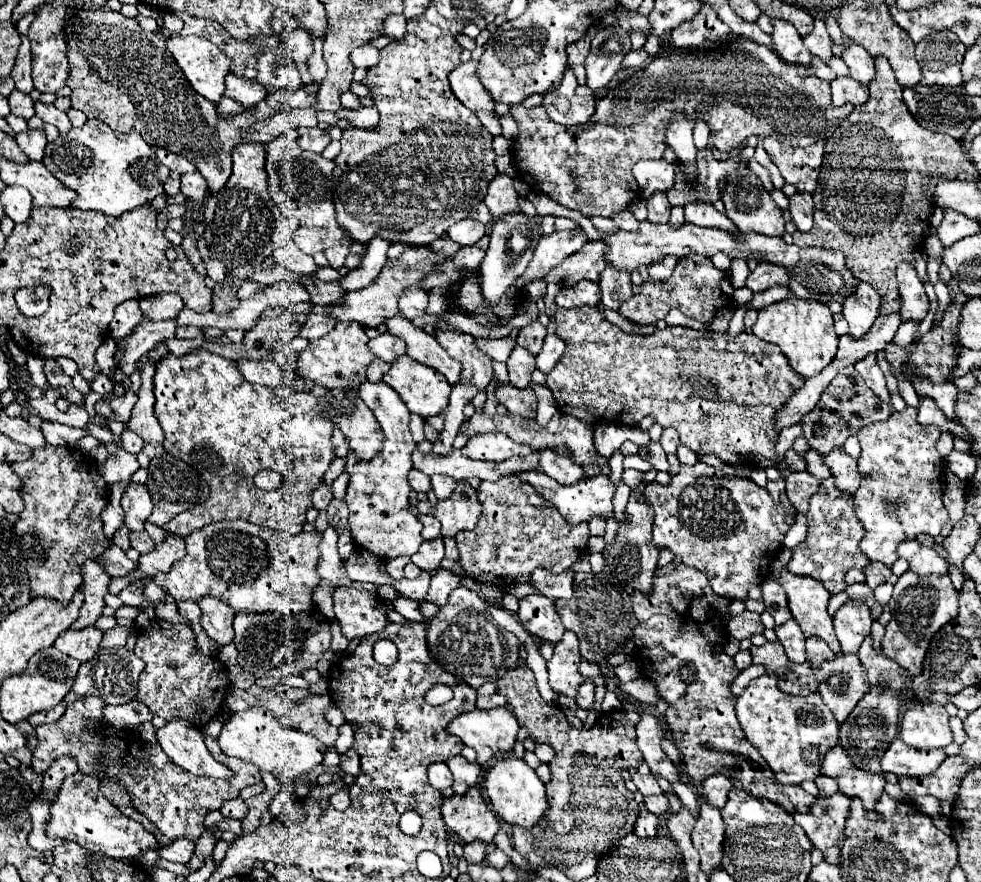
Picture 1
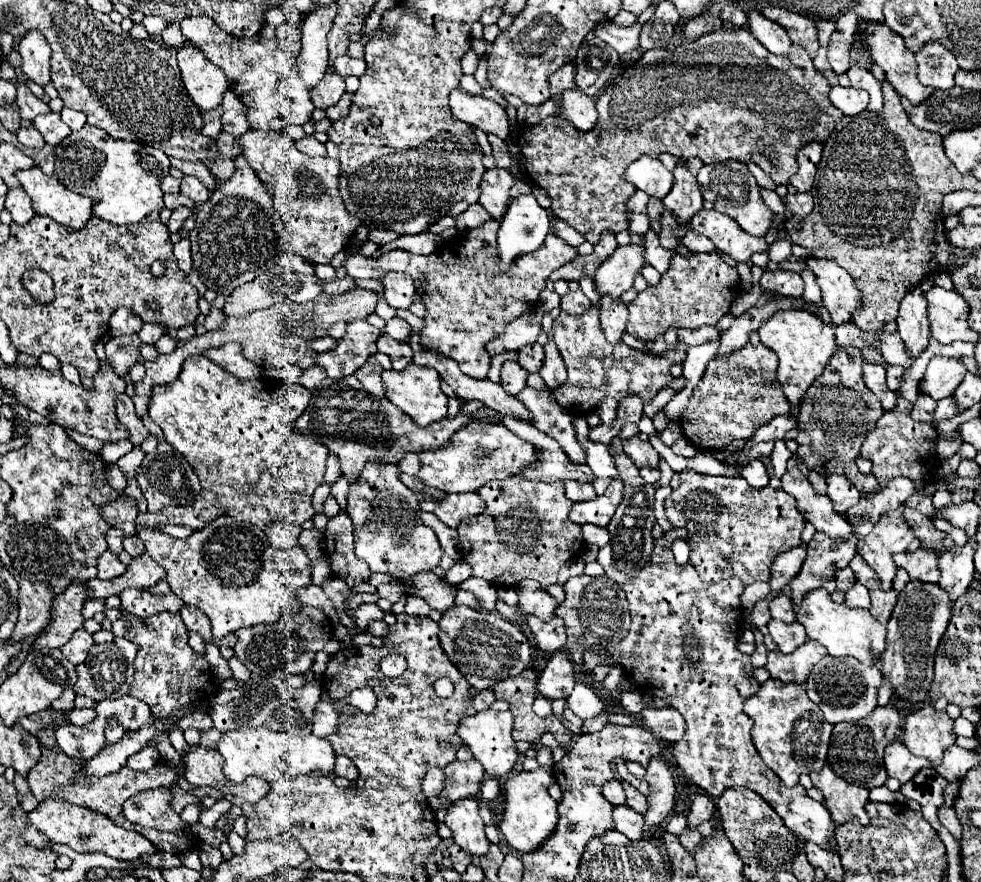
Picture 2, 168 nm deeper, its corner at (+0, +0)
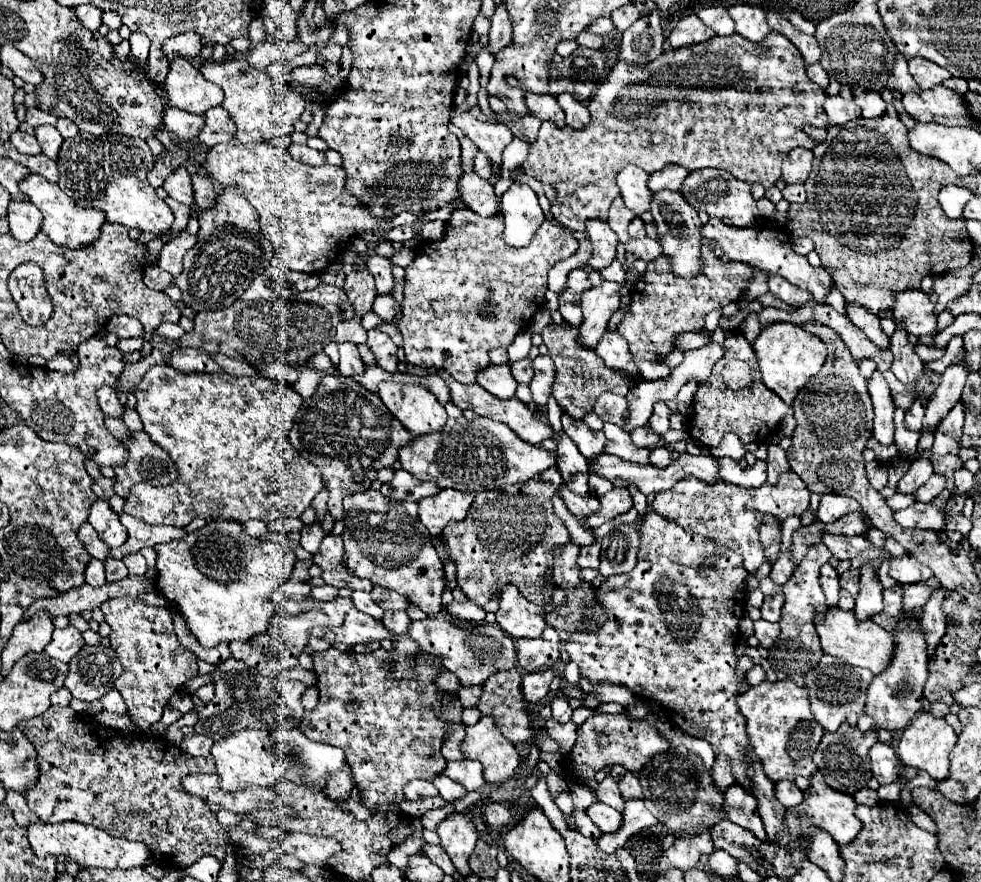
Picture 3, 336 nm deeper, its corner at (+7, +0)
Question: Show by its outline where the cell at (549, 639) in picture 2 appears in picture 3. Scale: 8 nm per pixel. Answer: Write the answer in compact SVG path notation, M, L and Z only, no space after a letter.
M545 629L541 637L537 639L521 639L515 643L517 649L517 665L527 671L539 671L547 669L559 663L559 635L555 629Z

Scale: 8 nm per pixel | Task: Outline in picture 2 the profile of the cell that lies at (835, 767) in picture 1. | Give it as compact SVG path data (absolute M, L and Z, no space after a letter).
M824 765L822 771L812 773L812 783L824 793L824 805L828 807L836 825L858 819L862 825L868 825L870 817L864 809L868 803L870 791L862 785L852 785L846 779L838 777L832 765Z

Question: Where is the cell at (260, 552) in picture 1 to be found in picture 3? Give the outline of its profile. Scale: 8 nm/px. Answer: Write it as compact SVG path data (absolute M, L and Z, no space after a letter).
M213 521L213 523L209 523L209 525L201 527L201 529L185 535L183 539L175 539L175 541L171 541L171 543L157 545L155 549L157 549L157 553L159 553L159 557L157 557L159 575L157 575L155 587L157 587L157 591L185 617L187 629L191 631L191 635L193 635L203 647L215 647L215 645L219 645L221 641L227 641L227 643L231 643L231 641L247 641L247 639L251 639L251 637L255 637L255 635L259 635L259 633L265 633L265 631L269 629L269 621L271 621L271 617L275 615L277 607L285 601L285 597L281 597L281 581L287 581L287 579L289 579L289 573L293 571L293 565L295 565L295 553L293 553L289 547L283 547L283 545L279 545L279 543L261 543L261 541L249 537L249 535L245 533L245 529L243 529L241 523L229 523L229 521Z

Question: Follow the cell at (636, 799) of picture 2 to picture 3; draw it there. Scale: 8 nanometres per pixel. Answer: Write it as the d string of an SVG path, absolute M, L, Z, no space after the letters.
M607 775L599 785L595 785L593 791L595 791L595 795L597 795L597 799L599 799L601 803L607 803L607 805L615 807L617 811L619 811L621 807L625 807L625 801L621 801L621 795L619 795L617 783L613 781L611 775Z

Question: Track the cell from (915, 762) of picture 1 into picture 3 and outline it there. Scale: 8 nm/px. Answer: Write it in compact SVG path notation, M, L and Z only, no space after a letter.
M875 743L869 749L869 759L871 759L871 771L873 777L881 783L893 783L897 779L897 771L899 771L899 759L893 751L891 745L887 743Z

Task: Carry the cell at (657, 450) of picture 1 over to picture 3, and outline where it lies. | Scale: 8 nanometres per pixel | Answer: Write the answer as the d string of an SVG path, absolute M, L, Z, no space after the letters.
M605 423L603 433L605 433L605 437L607 437L605 453L623 457L623 459L633 461L633 463L639 463L639 465L647 465L647 463L649 463L649 453L651 453L651 449L637 447L637 445L631 441L631 435L629 435L627 431L623 431L621 427Z

